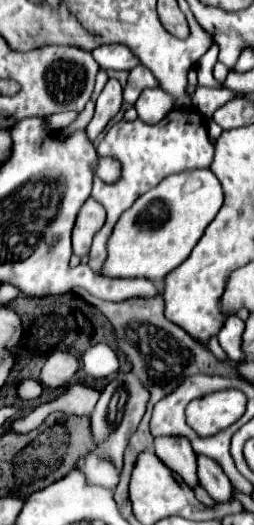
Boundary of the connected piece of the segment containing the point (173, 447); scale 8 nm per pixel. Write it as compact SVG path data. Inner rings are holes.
M160 435L160 439L154 441L154 451L190 487L194 487L198 483L198 477L196 477L196 455L192 451L192 445L186 439L176 439L174 435L168 435L168 437Z

